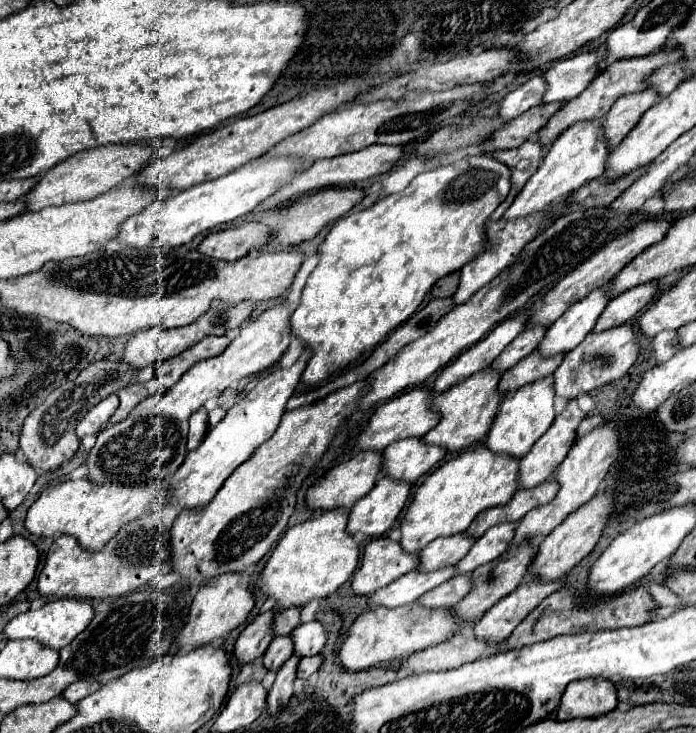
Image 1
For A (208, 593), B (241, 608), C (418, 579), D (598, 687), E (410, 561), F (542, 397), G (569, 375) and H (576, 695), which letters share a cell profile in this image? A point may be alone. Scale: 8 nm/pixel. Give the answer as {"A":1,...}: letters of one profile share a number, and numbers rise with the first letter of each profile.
{"A":1,"B":1,"C":2,"D":3,"E":4,"F":5,"G":6,"H":3}

